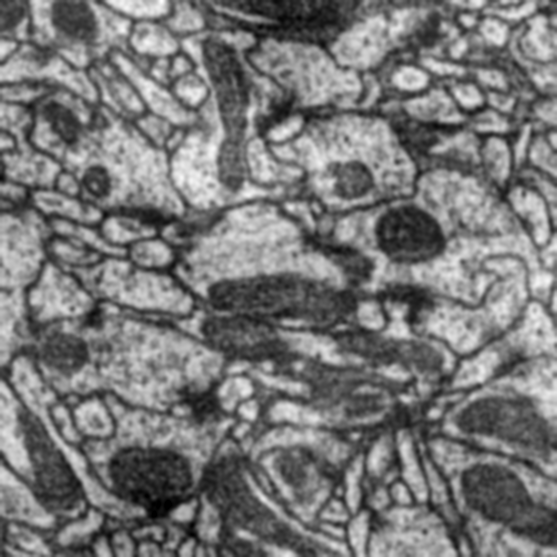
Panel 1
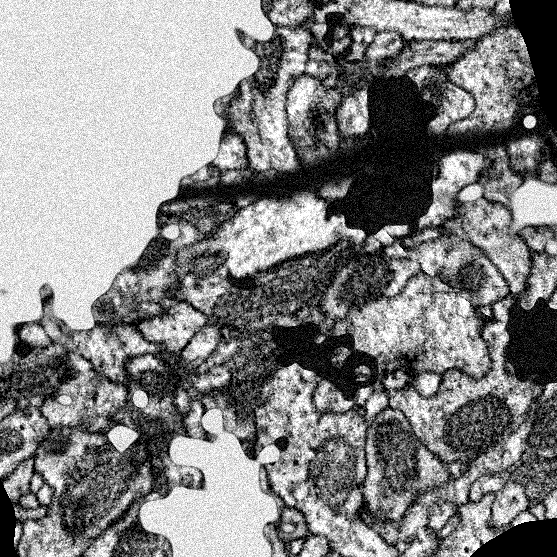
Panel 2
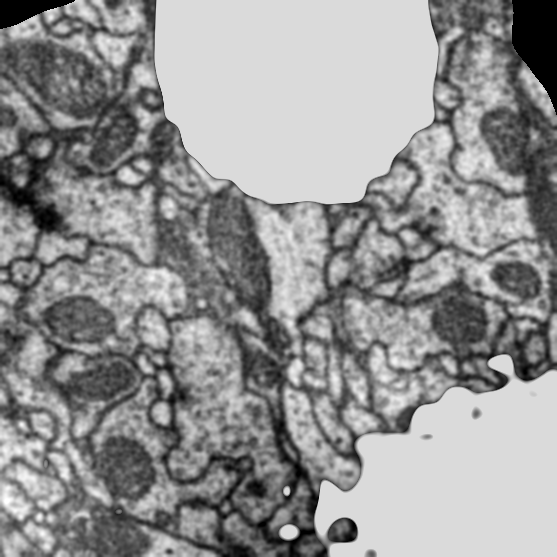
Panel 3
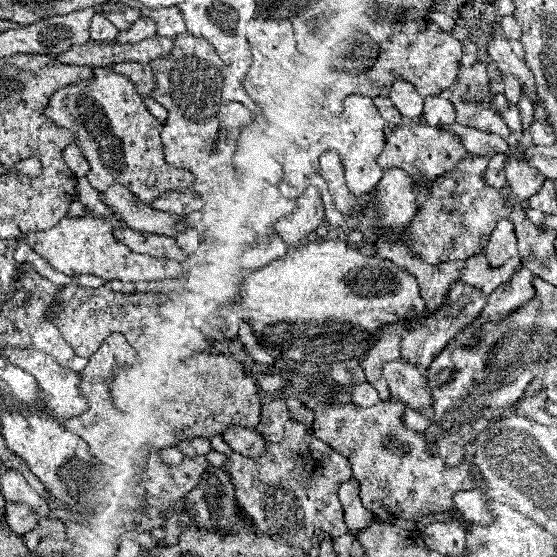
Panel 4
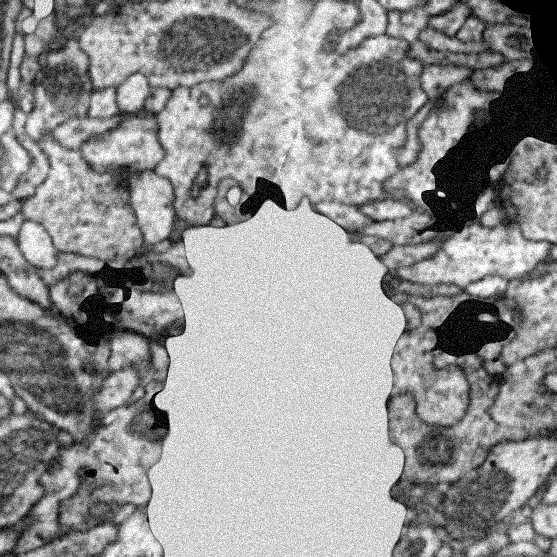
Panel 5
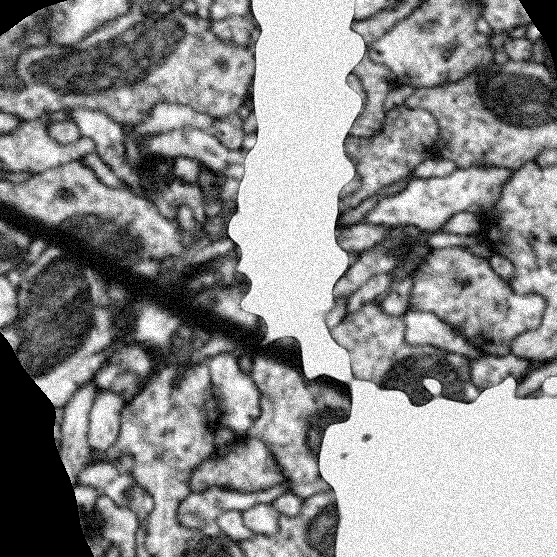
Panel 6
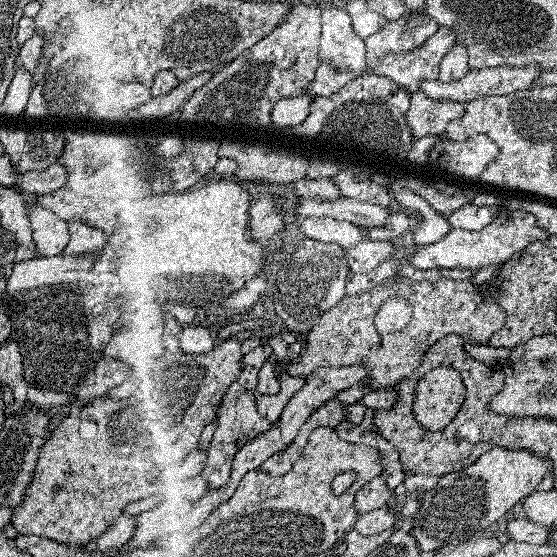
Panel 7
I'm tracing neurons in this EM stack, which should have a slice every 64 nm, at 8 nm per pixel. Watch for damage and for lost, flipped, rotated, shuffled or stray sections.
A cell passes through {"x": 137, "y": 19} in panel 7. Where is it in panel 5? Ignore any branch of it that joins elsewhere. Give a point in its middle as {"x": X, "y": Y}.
{"x": 181, "y": 41}

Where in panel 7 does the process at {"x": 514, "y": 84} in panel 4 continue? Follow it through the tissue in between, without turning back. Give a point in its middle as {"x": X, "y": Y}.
{"x": 31, "y": 51}

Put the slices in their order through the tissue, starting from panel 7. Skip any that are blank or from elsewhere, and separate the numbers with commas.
7, 6, 5, 4, 3, 2, 1

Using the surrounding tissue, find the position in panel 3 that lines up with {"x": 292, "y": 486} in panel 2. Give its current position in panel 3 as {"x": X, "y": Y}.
{"x": 66, "y": 277}

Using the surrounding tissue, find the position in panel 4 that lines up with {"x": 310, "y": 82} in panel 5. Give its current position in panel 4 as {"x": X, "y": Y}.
{"x": 237, "y": 92}

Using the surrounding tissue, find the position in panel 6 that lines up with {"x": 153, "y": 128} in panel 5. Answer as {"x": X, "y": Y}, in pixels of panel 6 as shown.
{"x": 265, "y": 476}

